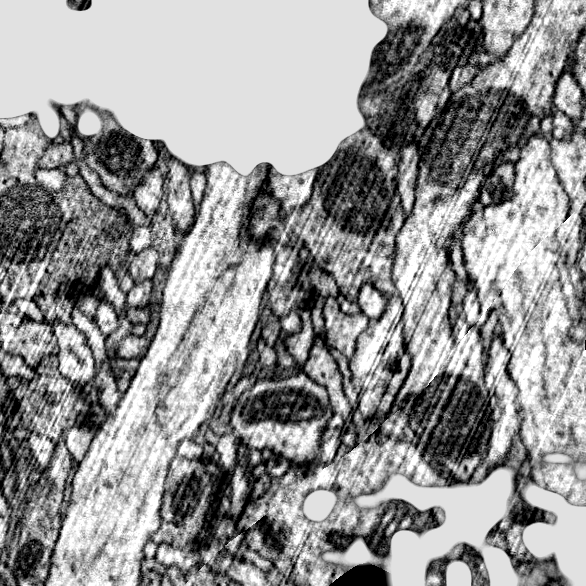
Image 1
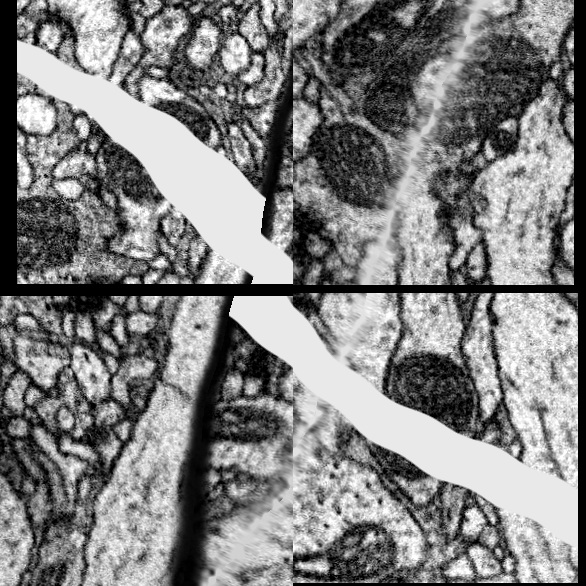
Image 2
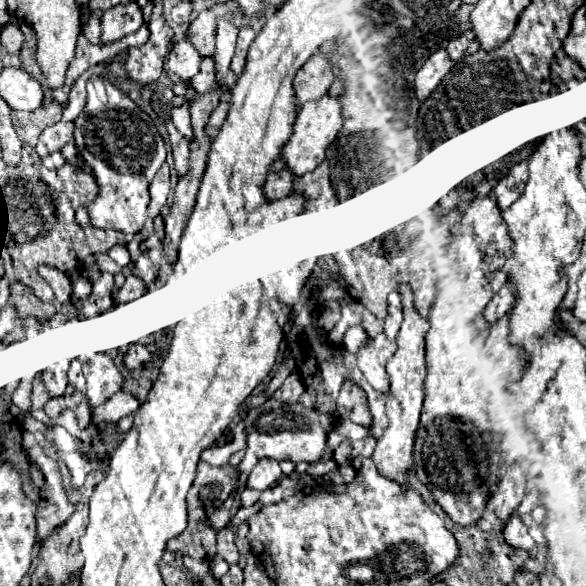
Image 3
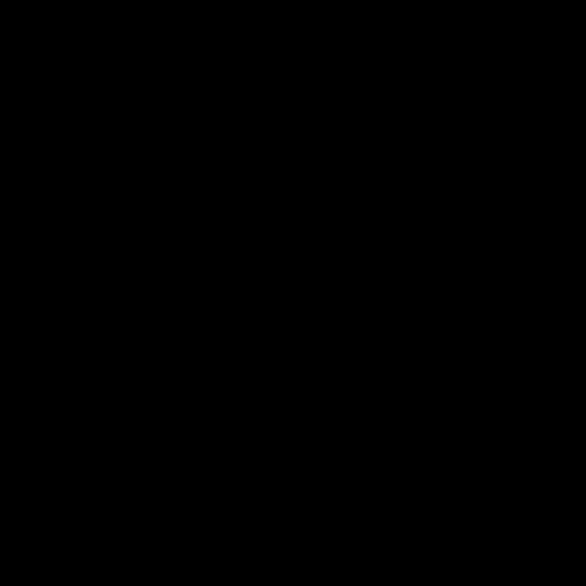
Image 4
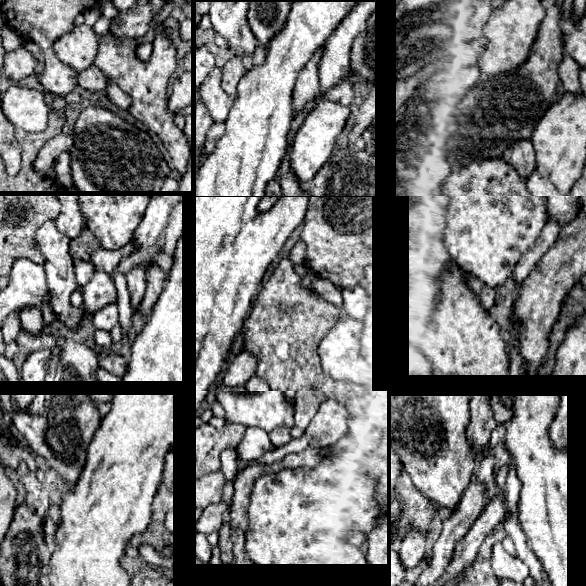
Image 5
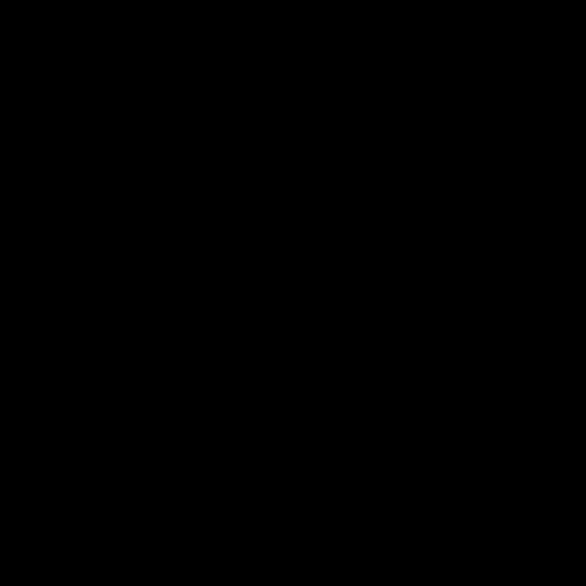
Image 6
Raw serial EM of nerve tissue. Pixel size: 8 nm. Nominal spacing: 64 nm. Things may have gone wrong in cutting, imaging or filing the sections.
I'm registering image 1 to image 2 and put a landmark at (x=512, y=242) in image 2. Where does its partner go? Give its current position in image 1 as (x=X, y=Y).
(x=532, y=267)

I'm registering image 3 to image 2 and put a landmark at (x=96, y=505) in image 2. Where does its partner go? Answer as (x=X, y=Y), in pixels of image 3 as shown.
(x=93, y=499)

